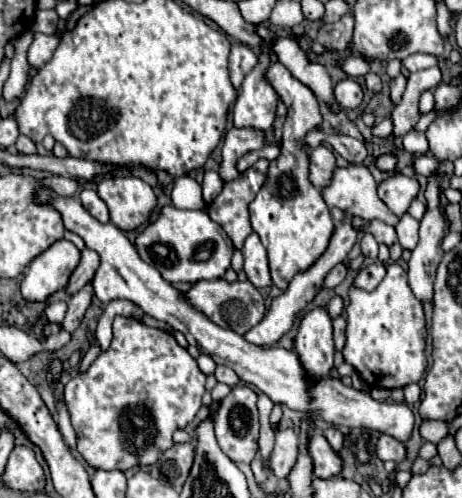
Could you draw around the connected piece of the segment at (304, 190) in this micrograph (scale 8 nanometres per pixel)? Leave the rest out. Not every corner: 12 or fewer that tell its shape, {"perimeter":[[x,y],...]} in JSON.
{"perimeter":[[281,62],[267,78],[289,108],[267,182],[249,204],[285,290],[335,226],[307,180],[319,100]]}

